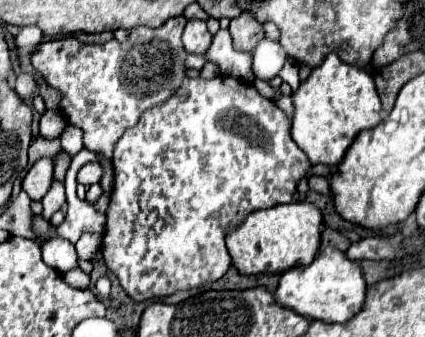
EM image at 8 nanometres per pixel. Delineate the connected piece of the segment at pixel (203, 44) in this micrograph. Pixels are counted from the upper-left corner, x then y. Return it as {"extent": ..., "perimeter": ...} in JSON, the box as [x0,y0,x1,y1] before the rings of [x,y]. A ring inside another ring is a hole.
{"extent":[183,19,211,53],"perimeter":[[[189,19],[183,31],[183,45],[187,53],[205,53],[211,45],[211,33],[207,31],[207,23],[201,19]]]}

